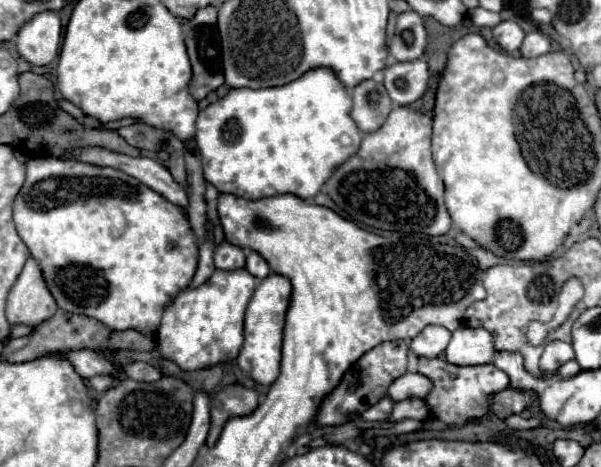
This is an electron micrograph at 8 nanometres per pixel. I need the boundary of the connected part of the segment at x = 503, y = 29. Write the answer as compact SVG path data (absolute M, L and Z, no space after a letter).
M501 21L493 27L493 37L503 51L517 51L525 39L525 31L515 21Z

